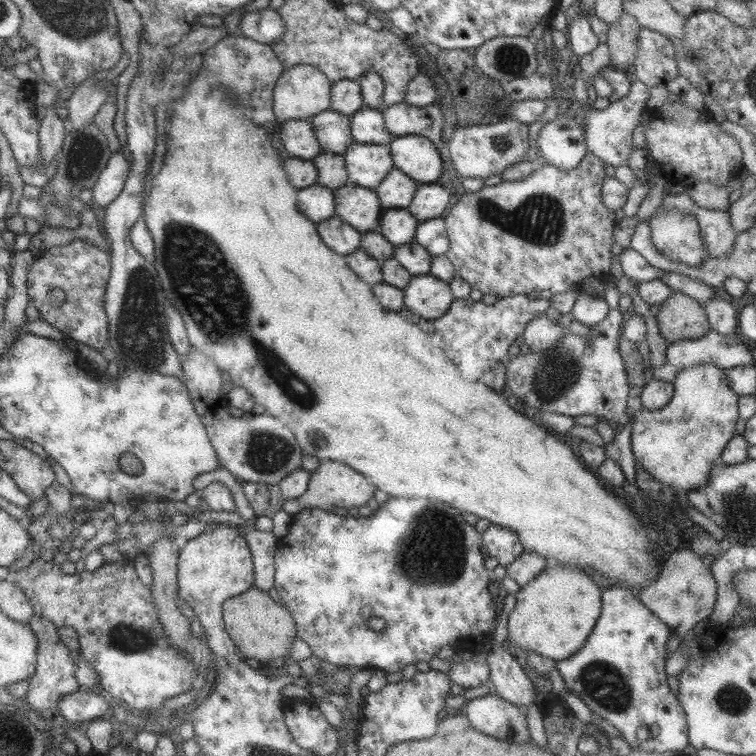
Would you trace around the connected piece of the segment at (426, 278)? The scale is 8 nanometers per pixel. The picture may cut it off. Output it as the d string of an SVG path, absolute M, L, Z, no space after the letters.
M429 273L410 275L403 292L406 310L427 320L443 316L454 299L448 283Z

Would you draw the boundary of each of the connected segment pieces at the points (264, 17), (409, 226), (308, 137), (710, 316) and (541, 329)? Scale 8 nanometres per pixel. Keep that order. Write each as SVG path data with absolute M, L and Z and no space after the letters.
M267 7L263 10L243 13L239 30L244 37L270 45L282 37L285 25L279 14Z
M385 209L380 220L380 233L392 245L399 246L414 240L418 221L407 209Z
M286 120L276 129L280 134L281 144L289 156L312 160L322 152L310 121Z
M727 297L712 298L703 304L711 330L719 334L735 334L739 304L736 305Z
M544 312L536 314L522 332L525 344L533 352L543 352L558 345L558 340L566 333L567 328L553 322Z

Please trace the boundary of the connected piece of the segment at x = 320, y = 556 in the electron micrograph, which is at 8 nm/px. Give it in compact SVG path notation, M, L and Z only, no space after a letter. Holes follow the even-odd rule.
M389 497L387 501L382 502L379 504L377 509L373 510L373 513L370 516L362 517L358 515L358 517L351 517L344 512L337 512L337 511L324 511L318 508L306 508L302 509L299 512L295 513L293 516L290 517L289 523L289 530L277 539L277 546L275 546L275 556L273 558L274 563L274 588L278 596L283 600L285 608L289 610L291 616L294 620L294 625L296 628L296 638L305 642L305 644L309 645L309 648L312 650L312 656L316 656L321 660L327 660L331 664L339 668L351 668L351 669L358 669L358 668L369 668L369 669L381 669L385 673L392 673L392 672L399 672L402 670L403 666L407 666L407 664L413 664L417 662L429 662L433 656L437 654L439 648L443 648L443 646L449 646L451 649L456 650L459 654L462 651L471 651L475 652L480 648L487 640L490 638L494 626L496 624L497 616L500 612L500 606L495 601L495 597L493 592L490 588L490 581L489 581L489 570L485 568L483 565L483 554L479 551L481 548L482 540L481 540L481 533L475 530L474 526L469 525L466 521L463 520L461 517L461 513L458 510L455 510L452 506L448 504L439 504L439 502L431 502L431 500L426 499L410 499L405 497ZM371 617L382 618L384 620L385 626L379 630L373 630L369 628L367 624L368 620Z

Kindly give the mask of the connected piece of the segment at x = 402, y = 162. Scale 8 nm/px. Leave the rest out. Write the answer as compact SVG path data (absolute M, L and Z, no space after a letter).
M403 135L391 137L387 145L390 148L392 163L395 168L398 168L416 183L437 183L441 172L443 172L443 160L439 157L436 144L419 135Z

